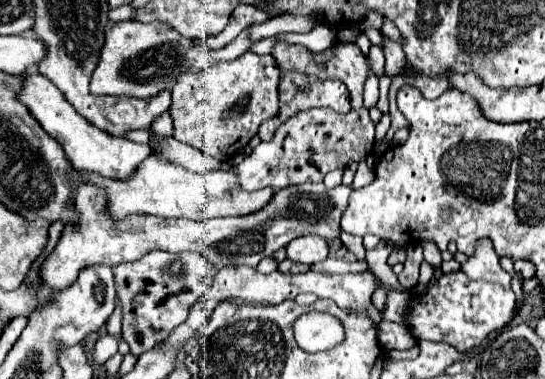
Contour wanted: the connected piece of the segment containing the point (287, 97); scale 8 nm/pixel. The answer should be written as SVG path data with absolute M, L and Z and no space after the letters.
M295 71L283 73L283 77L279 81L279 113L273 119L263 121L257 135L263 141L269 141L275 135L277 127L291 117L291 109L295 109L295 113L297 113L297 111L311 109L311 107L331 107L331 109L335 109L339 113L347 113L351 109L351 101L349 93L347 93L347 87L341 81L337 81L337 79L319 81L317 77L307 77L307 75L301 75L301 73L295 73Z

